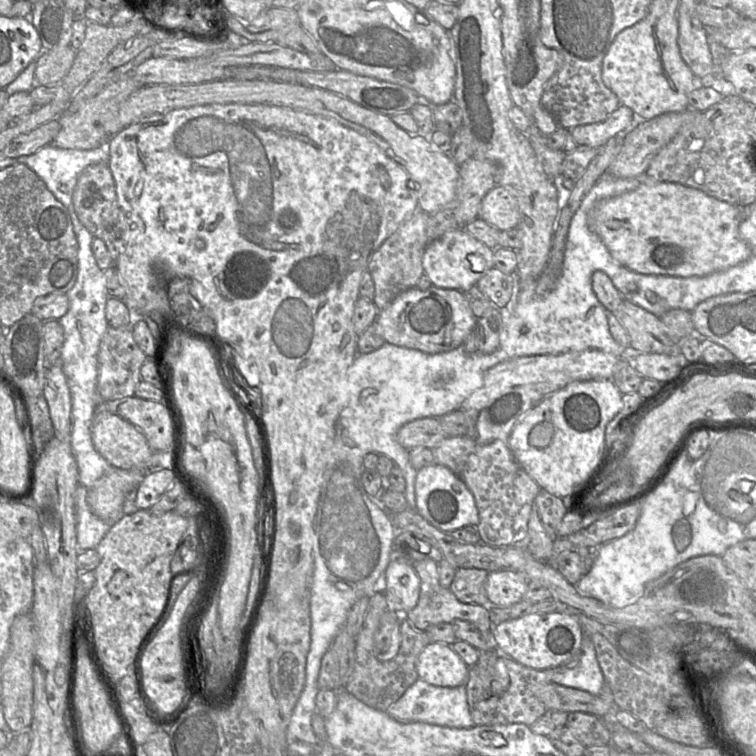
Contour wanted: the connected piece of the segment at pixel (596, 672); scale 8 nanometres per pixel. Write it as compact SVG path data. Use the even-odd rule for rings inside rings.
M584 634L578 659L569 665L570 667L563 672L555 673L552 681L599 696L604 686L604 676L593 642L587 635Z

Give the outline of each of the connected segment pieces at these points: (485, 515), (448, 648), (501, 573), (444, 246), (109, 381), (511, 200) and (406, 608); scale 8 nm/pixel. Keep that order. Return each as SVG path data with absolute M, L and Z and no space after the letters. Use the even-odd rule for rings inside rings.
M467 436L446 437L431 450L435 463L449 468L472 492L479 513L479 523L476 528L482 543L492 547L525 543L532 504L541 488L516 461L507 440L498 439L489 444L478 444Z
M430 642L416 660L418 678L442 687L465 685L469 669L452 645Z
M504 569L488 573L485 589L491 605L508 607L523 600L527 586L521 572Z
M451 230L429 242L423 257L424 273L433 286L466 291L494 267L494 249L475 239L466 230Z
M108 327L98 352L97 390L106 403L118 403L120 400L133 397L141 381L142 365L150 359L134 340L131 327Z
M496 185L484 197L479 217L500 231L516 229L520 222L518 200L507 188Z
M391 560L384 577L386 588L384 594L389 609L396 612L409 612L418 603L420 595L420 578L411 564Z

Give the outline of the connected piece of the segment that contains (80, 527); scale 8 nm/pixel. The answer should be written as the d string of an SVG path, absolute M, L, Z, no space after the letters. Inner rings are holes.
M78 485L75 491L77 544L79 550L95 549L112 527L97 517L87 502L88 488Z

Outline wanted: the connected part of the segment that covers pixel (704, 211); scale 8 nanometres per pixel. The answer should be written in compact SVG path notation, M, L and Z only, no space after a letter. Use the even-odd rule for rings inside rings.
M645 172L640 177L642 181L636 189L599 200L588 214L590 229L601 238L617 262L642 274L690 277L722 271L750 257L751 248L739 232L743 207L697 188L676 182L655 181L646 177Z

